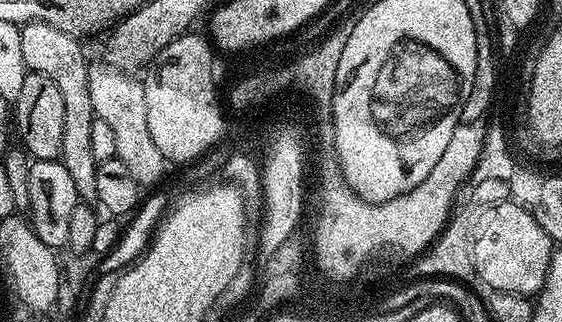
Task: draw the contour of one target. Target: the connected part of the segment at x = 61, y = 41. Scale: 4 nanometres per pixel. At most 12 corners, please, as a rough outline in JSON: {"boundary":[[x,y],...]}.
{"boundary":[[20,27],[28,70],[65,105],[61,154],[80,201],[97,201],[97,119],[80,37]]}

